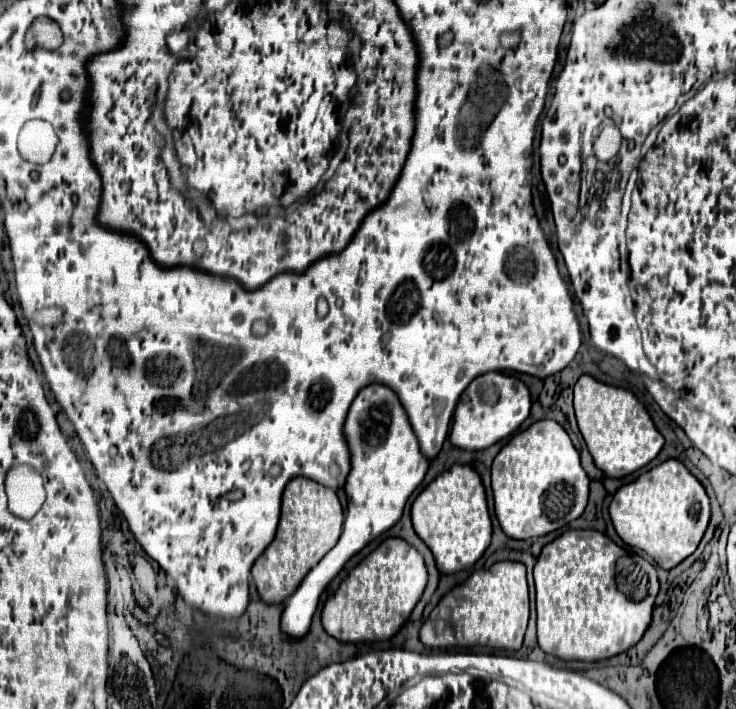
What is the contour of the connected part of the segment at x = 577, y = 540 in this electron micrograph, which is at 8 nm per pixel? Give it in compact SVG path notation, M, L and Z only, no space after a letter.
M572 529L548 543L538 557L534 567L536 581L536 609L538 609L538 645L544 653L554 655L564 661L600 661L624 653L636 645L650 625L654 599L658 595L656 569L646 565L648 583L642 601L628 599L616 587L616 559L620 557L620 547L600 531L594 529Z

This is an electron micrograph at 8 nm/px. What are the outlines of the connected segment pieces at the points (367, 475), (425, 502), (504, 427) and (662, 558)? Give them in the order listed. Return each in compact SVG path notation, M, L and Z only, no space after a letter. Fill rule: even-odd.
M372 383L356 395L344 423L344 437L352 455L350 457L352 469L344 485L348 495L348 513L344 521L344 531L336 547L304 577L296 593L286 601L282 613L282 631L292 637L304 637L308 633L312 615L318 607L320 593L340 573L344 563L352 555L356 555L362 547L366 547L372 539L376 539L380 533L388 531L392 525L400 521L408 497L422 483L428 469L428 459L420 451L408 415L398 395L386 385ZM350 417L368 417L368 419L362 419L362 423L356 421L352 423Z
M452 465L440 473L412 503L412 523L418 537L434 553L440 573L472 567L490 545L492 523L480 475L468 465Z
M484 373L476 377L460 395L458 407L454 411L450 441L452 445L468 451L486 449L512 435L528 417L530 405L530 391L520 379L504 373Z
M668 459L658 467L642 473L636 481L622 485L614 493L614 499L610 503L610 517L616 533L626 545L644 551L662 569L672 569L696 551L710 521L710 499L700 481L684 467L684 463L680 463L678 459Z

